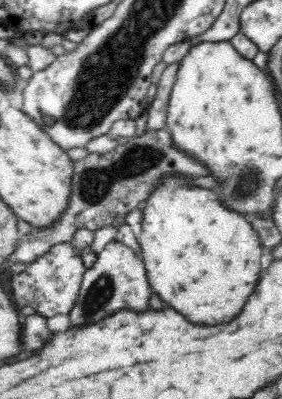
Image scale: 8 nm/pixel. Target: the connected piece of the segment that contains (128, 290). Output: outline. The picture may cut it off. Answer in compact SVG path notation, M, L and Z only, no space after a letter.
M120 237L115 238L97 255L94 265L84 272L78 297L69 313L72 327L100 321L124 307L144 311L148 309L152 292L143 259L136 256L132 248L126 246Z

